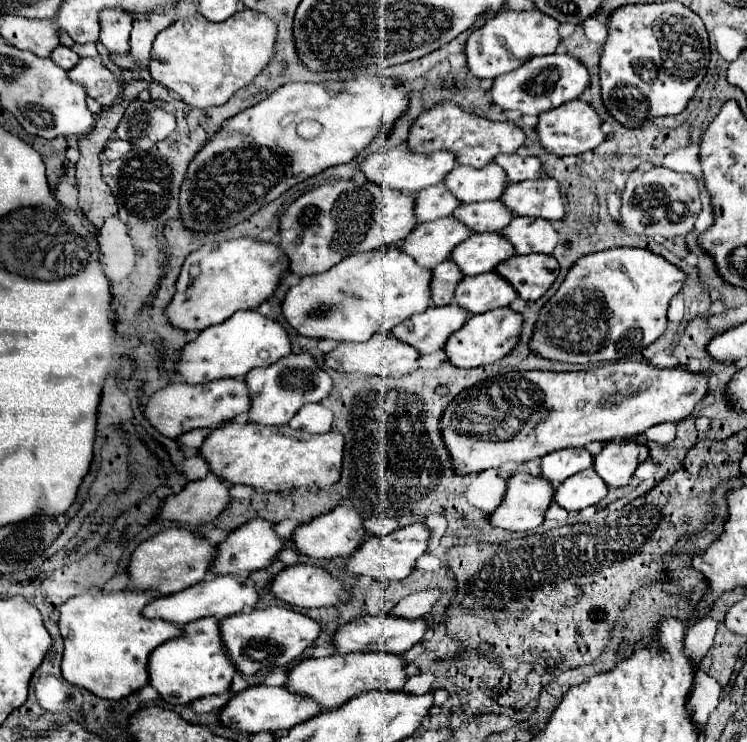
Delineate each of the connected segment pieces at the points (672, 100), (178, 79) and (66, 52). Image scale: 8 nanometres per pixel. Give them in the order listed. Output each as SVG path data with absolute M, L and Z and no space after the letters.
M676 1L624 5L608 17L608 37L600 55L602 103L624 127L638 129L646 115L682 113L704 79L710 61L708 33L702 19Z
M244 9L220 23L212 23L200 13L196 13L184 21L182 19L174 21L168 29L158 33L148 61L148 71L152 71L152 79L156 83L180 95L180 99L190 107L208 109L208 107L224 105L238 89L246 87L268 65L268 59L272 59L274 39L276 39L276 25L258 11Z
M58 45L56 47L56 51L52 51L52 55L50 55L50 59L54 61L54 63L58 63L62 69L72 69L76 63L78 63L78 55L70 49L70 47L64 47L64 45Z

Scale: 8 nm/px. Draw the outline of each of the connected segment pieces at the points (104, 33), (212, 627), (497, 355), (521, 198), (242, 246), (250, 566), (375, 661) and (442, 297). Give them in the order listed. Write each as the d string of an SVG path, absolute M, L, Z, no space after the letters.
M116 9L100 11L100 41L110 53L128 53L128 37L132 31L132 15Z
M196 619L194 623L186 623L182 627L184 635L174 637L152 651L148 659L148 685L152 685L166 703L188 705L194 699L220 695L230 689L236 669L224 653L218 623L218 619Z
M508 307L496 309L496 311L486 311L484 315L472 315L462 325L462 329L458 329L456 333L452 333L448 337L448 341L444 345L444 353L446 353L448 361L460 369L488 365L488 363L500 361L504 355L508 355L508 351L512 351L512 347L516 345L516 339L520 337L520 329L522 329L522 315L514 313Z
M552 177L508 183L500 201L518 217L540 217L548 221L564 217L564 197L558 189L558 181Z
M248 237L208 243L184 261L176 281L176 293L164 309L164 315L172 327L182 327L184 331L202 331L208 325L224 323L236 311L256 309L274 295L284 271L288 271L288 259L274 243L262 243Z
M252 519L244 525L240 525L238 529L230 531L230 535L222 543L218 543L210 573L214 573L214 575L238 575L238 573L250 573L250 571L264 569L272 563L272 559L278 555L278 551L284 547L284 543L286 543L284 539L276 537L274 523L264 521L264 519Z
M348 653L348 655L330 655L322 659L304 659L296 663L288 673L286 689L296 695L310 697L324 711L330 711L364 691L400 691L404 683L406 683L406 671L400 655Z
M442 261L432 269L432 281L430 281L430 295L432 305L448 305L452 301L452 291L456 291L456 283L460 283L462 275L460 269L450 261Z

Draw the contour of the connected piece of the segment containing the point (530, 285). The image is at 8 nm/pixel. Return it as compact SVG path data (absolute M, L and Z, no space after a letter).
M514 255L494 267L526 301L540 299L558 277L558 263L552 255Z

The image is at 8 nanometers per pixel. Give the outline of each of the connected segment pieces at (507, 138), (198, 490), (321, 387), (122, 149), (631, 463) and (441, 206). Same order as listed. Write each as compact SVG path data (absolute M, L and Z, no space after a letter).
M440 101L430 109L424 109L410 125L410 133L406 145L410 151L418 153L434 153L434 151L450 151L456 161L468 167L484 167L492 163L498 153L514 153L526 141L520 127L514 123L494 123L484 117L464 113L454 101Z
M208 473L204 479L188 483L180 493L166 497L156 519L188 525L212 523L230 503L228 489L228 483Z
M290 353L266 369L252 369L246 375L246 385L250 393L248 421L260 425L286 425L302 405L322 401L332 389L332 379L316 365L310 353Z
M114 139L114 141L108 141L108 145L104 149L104 155L106 155L106 159L114 161L114 159L120 159L122 155L126 155L130 149L132 149L132 145L128 141Z
M610 441L594 455L594 471L608 487L628 485L636 467L648 457L648 447L632 441Z
M442 183L432 185L414 195L414 217L416 221L432 221L448 217L458 205L460 203L456 203L454 195Z

